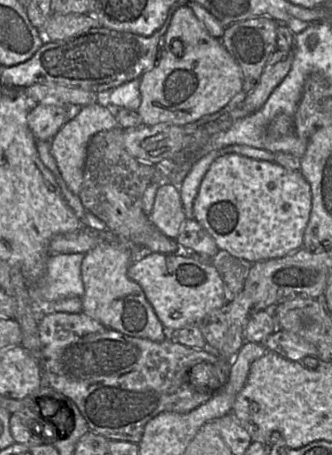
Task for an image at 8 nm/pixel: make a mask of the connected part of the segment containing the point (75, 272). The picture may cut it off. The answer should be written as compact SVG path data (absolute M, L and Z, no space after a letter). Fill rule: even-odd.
M57 253L49 256L41 283L29 287L31 299L39 309L44 310L45 305L59 299L83 297L81 263L84 256L84 253Z

